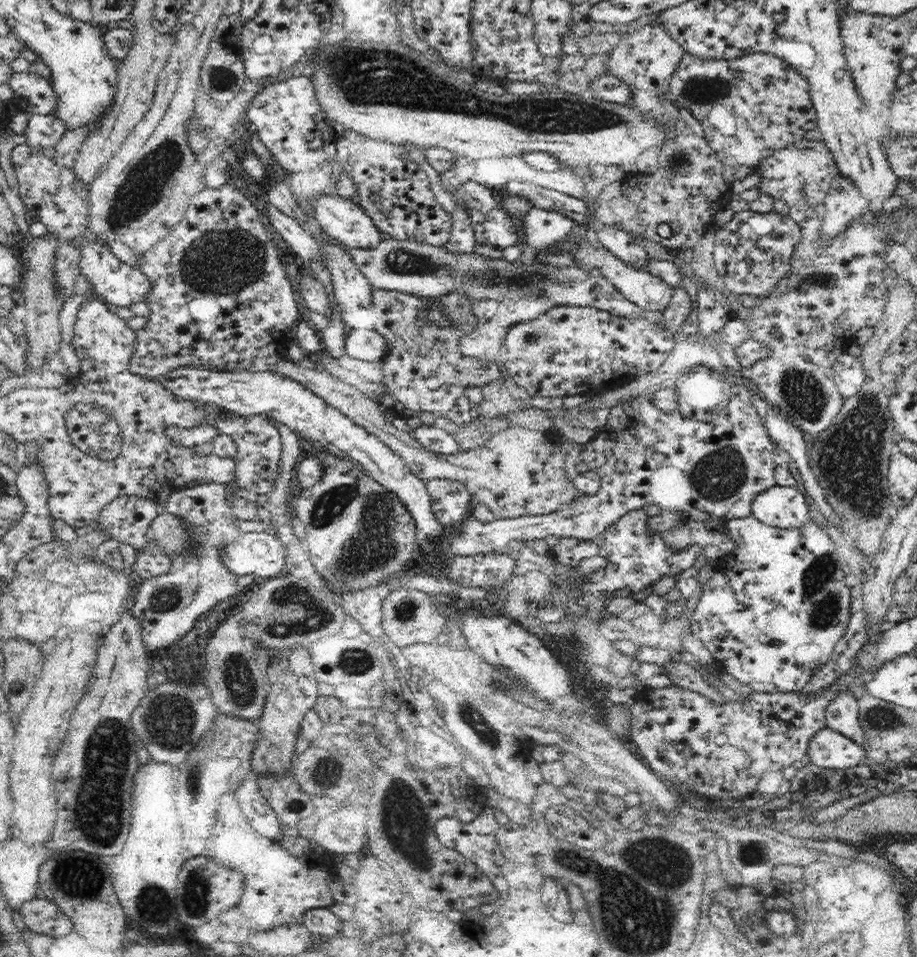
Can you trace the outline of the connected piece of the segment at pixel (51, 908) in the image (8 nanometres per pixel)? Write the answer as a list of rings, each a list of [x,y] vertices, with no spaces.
[[[36,898],[27,902],[20,910],[20,920],[32,928],[32,926],[38,926],[40,928],[40,934],[48,934],[48,926],[56,926],[60,924],[60,920],[64,920],[64,913],[60,910],[60,907],[48,899]]]

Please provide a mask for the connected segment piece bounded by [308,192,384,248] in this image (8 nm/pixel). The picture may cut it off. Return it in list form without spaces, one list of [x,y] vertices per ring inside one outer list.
[[[322,193],[322,200],[316,204],[318,208],[308,212],[311,221],[319,225],[319,228],[330,237],[342,241],[345,245],[354,248],[370,248],[378,245],[384,238],[376,229],[371,218],[363,210],[348,199],[344,199],[334,193]]]

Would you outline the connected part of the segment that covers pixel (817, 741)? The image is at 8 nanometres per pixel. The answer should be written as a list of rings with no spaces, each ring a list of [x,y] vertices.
[[[826,726],[810,741],[806,762],[818,767],[846,768],[847,765],[860,764],[870,752],[857,740]]]

